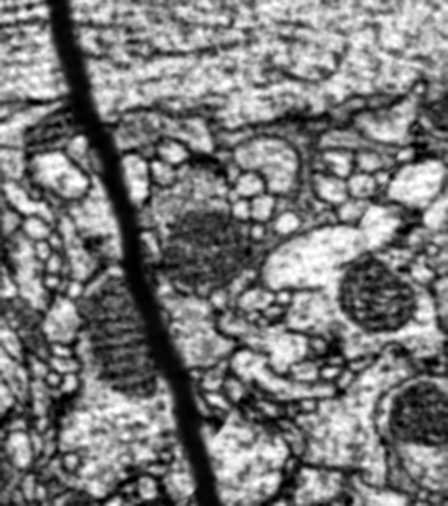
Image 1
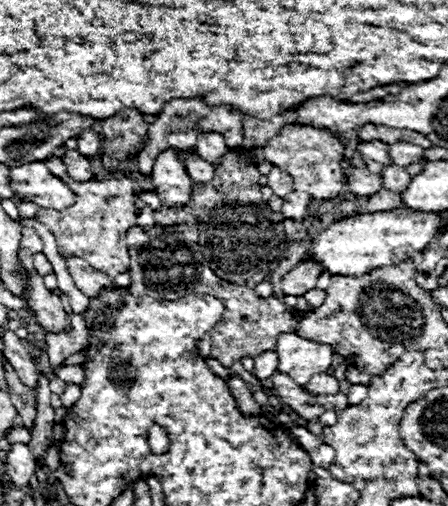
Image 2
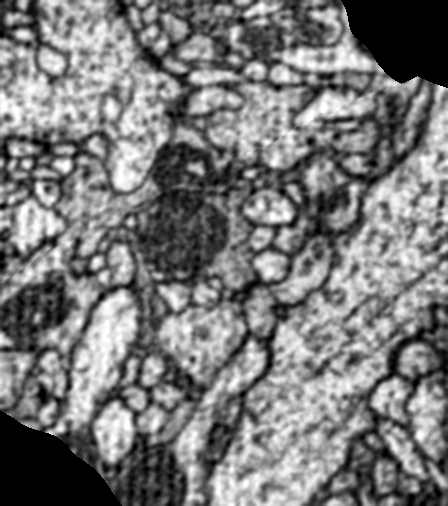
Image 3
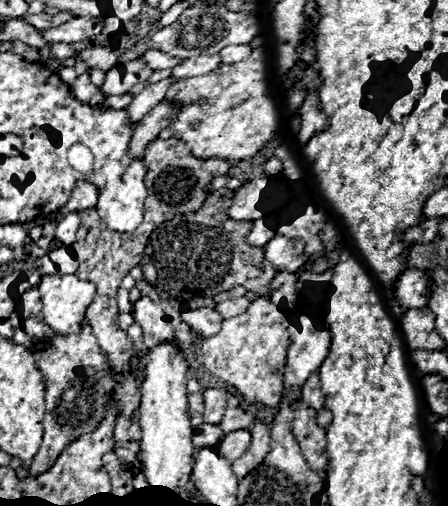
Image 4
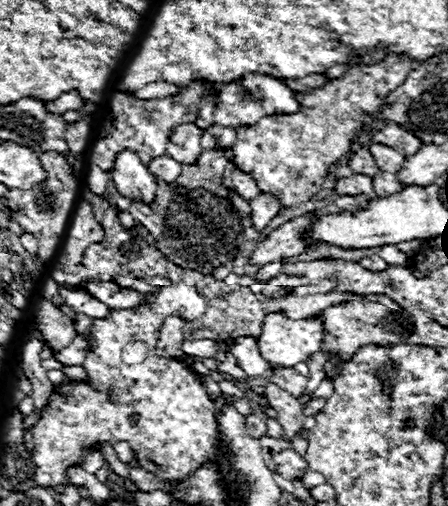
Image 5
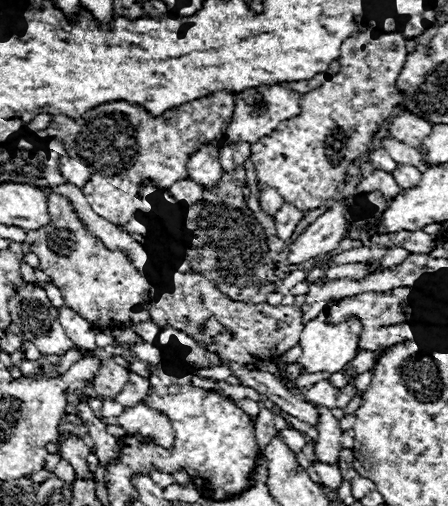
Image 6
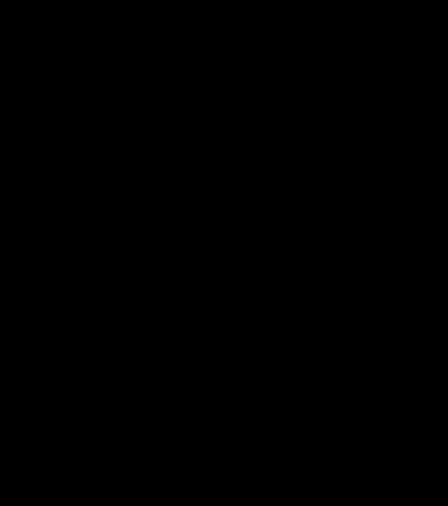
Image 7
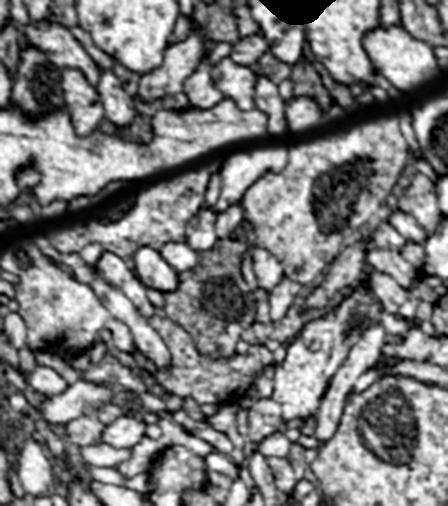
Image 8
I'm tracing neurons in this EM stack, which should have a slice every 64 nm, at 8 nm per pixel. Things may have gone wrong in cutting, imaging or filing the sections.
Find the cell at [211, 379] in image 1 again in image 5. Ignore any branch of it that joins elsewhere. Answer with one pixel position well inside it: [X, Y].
[247, 352]

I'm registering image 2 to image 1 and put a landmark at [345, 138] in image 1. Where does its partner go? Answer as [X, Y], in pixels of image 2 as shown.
[372, 126]

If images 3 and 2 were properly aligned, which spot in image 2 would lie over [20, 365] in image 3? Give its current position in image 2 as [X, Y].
[444, 297]

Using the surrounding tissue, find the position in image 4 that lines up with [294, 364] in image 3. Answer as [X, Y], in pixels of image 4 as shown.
[351, 330]

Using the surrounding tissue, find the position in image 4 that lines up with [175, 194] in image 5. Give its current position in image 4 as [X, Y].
[225, 239]

